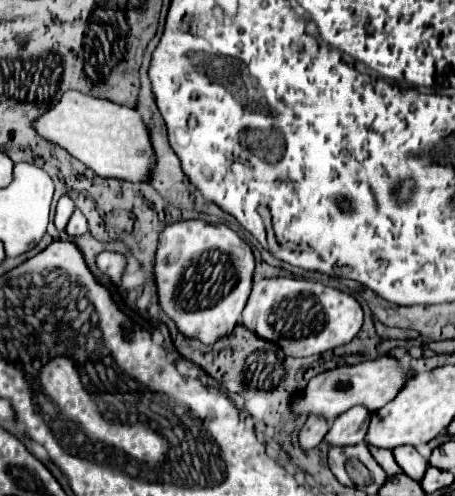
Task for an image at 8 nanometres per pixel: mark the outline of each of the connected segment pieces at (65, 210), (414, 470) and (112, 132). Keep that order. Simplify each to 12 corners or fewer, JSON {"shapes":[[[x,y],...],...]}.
{"shapes":[[[61,196],[55,208],[55,226],[65,230],[73,210],[73,200]],[[413,446],[393,448],[399,468],[421,480],[429,462]],[[65,92],[33,126],[103,178],[147,182],[133,108]]]}

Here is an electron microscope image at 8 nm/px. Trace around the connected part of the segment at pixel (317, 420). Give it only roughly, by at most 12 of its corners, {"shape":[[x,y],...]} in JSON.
{"shape":[[309,416],[299,432],[301,448],[315,448],[329,432],[323,416]]}

